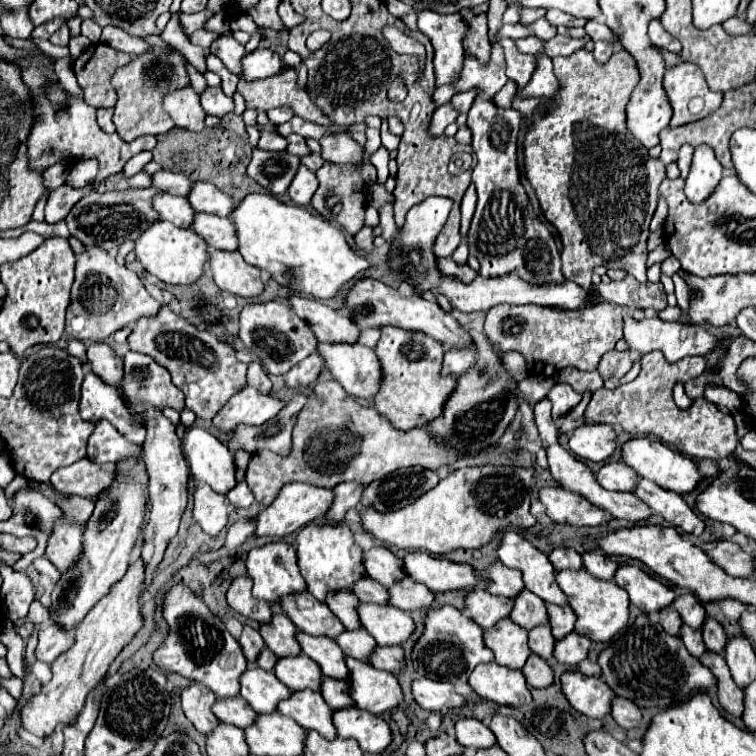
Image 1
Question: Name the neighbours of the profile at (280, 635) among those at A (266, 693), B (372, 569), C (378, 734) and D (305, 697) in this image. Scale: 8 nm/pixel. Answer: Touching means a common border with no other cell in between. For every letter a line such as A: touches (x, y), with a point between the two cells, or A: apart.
A: apart
B: apart
C: apart
D: apart

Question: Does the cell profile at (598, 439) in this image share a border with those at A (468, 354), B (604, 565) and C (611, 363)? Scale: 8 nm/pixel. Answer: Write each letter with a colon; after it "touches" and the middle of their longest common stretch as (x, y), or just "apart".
A: apart
B: apart
C: apart

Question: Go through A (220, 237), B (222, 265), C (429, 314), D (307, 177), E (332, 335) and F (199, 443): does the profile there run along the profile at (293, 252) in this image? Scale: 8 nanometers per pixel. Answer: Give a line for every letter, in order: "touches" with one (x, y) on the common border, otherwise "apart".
A: touches (236, 232)
B: touches (247, 261)
C: touches (353, 284)
D: touches (298, 204)
E: touches (308, 296)
F: apart

